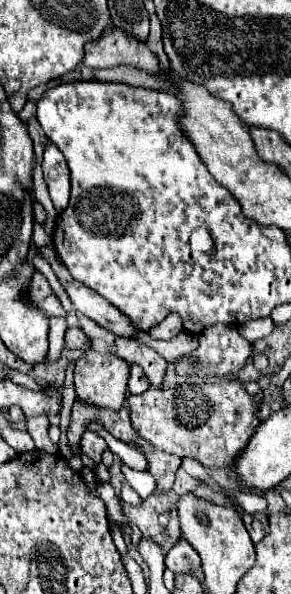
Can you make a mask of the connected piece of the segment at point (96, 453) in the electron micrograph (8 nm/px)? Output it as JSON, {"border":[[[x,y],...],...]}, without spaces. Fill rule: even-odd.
{"border":[[[85,431],[83,439],[81,439],[81,447],[83,447],[83,453],[93,459],[93,463],[101,463],[101,455],[107,449],[107,443],[103,441],[103,437],[99,437],[91,431]]]}

